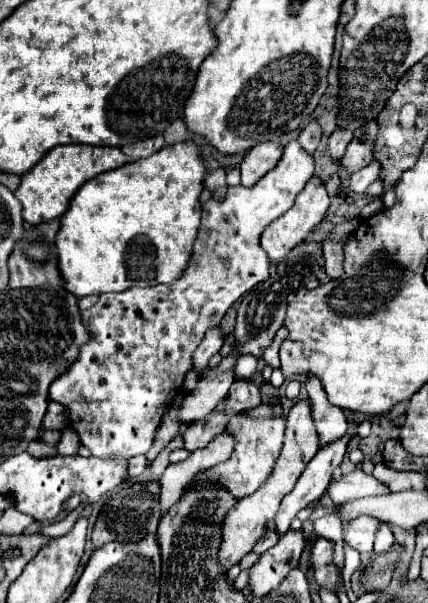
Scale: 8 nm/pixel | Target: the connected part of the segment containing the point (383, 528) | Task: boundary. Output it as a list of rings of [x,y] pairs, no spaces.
[[[381,522],[377,528],[377,536],[375,536],[375,552],[385,554],[393,544],[395,544],[395,536],[391,534],[391,528]]]

